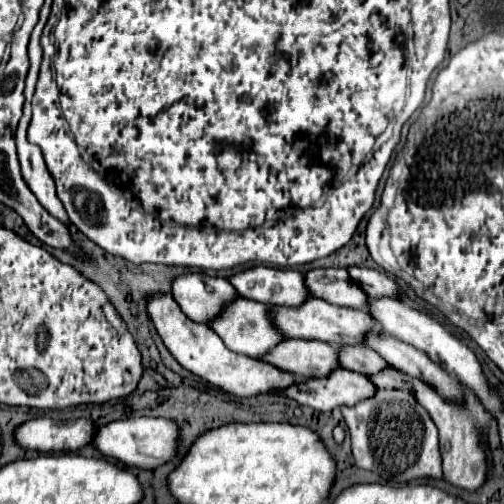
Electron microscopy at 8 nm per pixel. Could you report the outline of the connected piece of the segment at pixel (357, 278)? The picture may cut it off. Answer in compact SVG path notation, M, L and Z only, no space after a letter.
M349 267L347 269L351 279L369 295L375 299L375 295L391 295L393 299L399 299L399 285L375 269L365 267Z

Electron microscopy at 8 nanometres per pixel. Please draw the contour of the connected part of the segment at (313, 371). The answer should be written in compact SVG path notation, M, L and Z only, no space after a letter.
M285 339L263 357L263 361L281 367L287 373L307 379L321 379L339 367L335 359L337 347L321 341L303 341L303 339Z

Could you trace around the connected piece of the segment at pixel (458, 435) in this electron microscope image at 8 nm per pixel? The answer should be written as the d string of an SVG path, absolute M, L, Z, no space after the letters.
M389 367L377 375L371 377L371 381L377 387L387 387L387 389L395 389L395 391L411 391L415 395L415 399L419 399L419 403L423 403L423 407L427 409L427 413L431 415L433 423L439 429L439 451L441 451L441 459L443 459L443 479L459 489L465 491L477 491L483 481L485 481L485 455L479 443L479 435L485 431L485 423L489 421L489 413L479 405L479 401L467 393L465 395L465 405L463 407L455 407L455 405L447 405L427 383L413 379L409 375L405 375L403 371L397 371L395 367Z

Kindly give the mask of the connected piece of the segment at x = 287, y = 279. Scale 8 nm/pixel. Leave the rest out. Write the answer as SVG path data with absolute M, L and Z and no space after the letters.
M261 265L237 273L229 281L239 291L239 295L265 305L299 307L299 303L305 303L307 299L305 277L291 269L273 269Z

